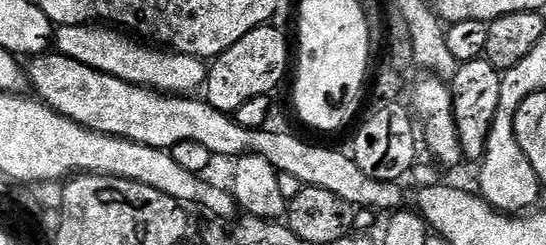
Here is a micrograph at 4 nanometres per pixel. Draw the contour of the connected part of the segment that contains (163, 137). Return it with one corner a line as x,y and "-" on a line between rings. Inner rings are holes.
46,53
32,56
27,63
29,86
36,98
57,115
75,121
100,135
113,135
139,145
169,151
179,141
199,141
213,155
234,157
258,155
271,161
278,173
291,173
299,177
302,185
318,187
343,197
354,209
368,209
376,213
393,213
402,206
405,195
397,183
384,183
367,177
353,160
352,154
332,151
329,147
316,147
304,143
285,131
250,129
239,125
232,114
215,109
201,97
171,95
137,87
119,77
111,77
99,69
91,69
66,55

